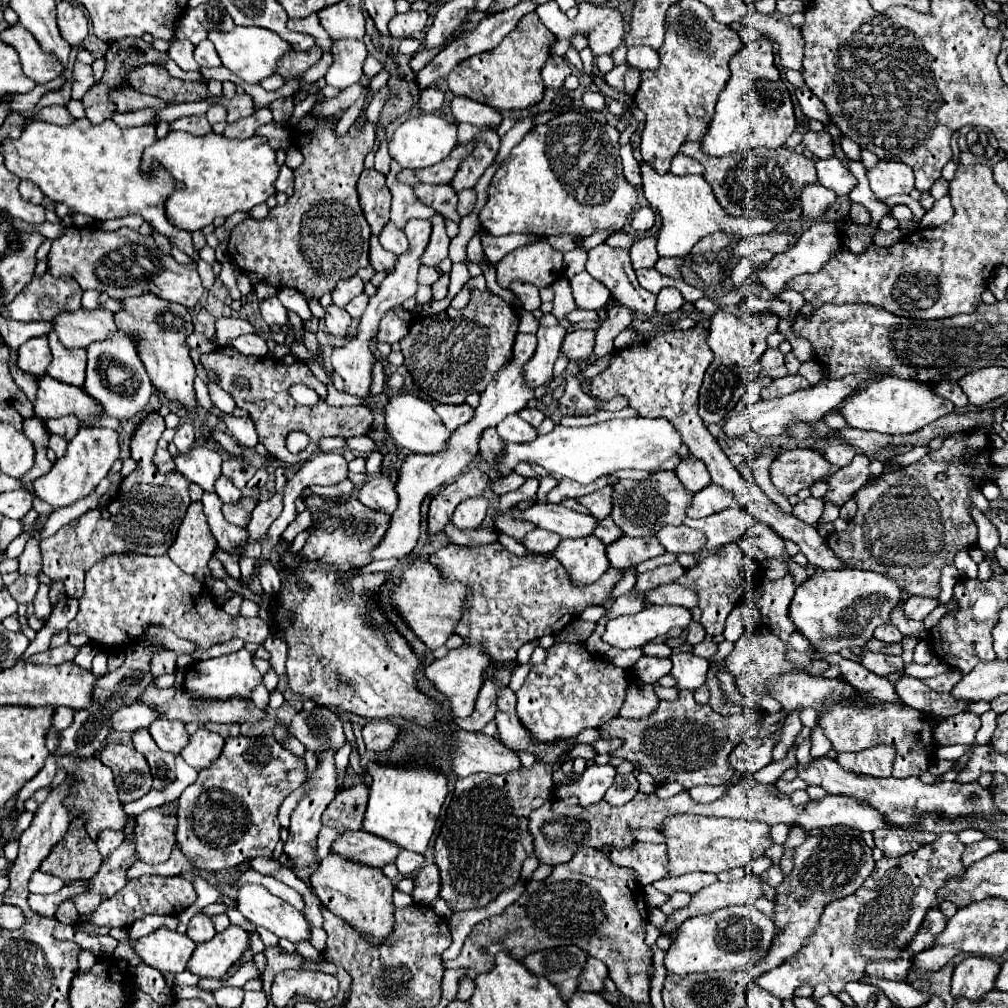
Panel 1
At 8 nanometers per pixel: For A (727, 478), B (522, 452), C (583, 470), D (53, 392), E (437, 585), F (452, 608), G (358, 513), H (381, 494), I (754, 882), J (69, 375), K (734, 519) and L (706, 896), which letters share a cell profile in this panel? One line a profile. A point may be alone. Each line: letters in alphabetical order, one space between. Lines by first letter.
A
B C
D
E F
G
H
I L
J
K

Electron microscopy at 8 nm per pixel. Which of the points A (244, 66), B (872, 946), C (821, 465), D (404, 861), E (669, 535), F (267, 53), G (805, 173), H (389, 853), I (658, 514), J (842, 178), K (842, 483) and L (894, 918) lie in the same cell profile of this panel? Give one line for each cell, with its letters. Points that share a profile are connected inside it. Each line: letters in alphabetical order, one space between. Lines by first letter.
A F
B L
C
D
E
G
H
I
J
K

